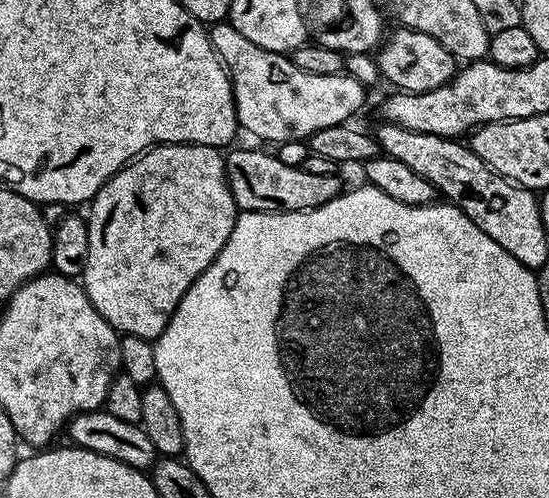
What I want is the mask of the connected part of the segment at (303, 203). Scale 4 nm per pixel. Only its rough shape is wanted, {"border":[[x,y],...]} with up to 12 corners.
{"border":[[270,151],[225,156],[239,212],[304,212],[341,195],[336,174]]}

